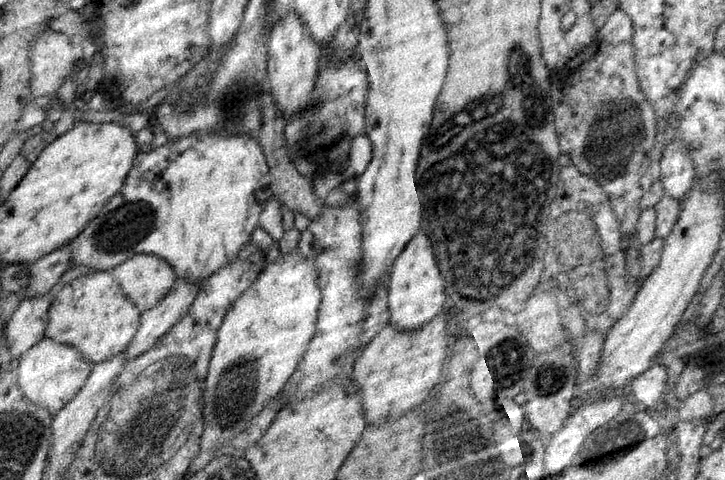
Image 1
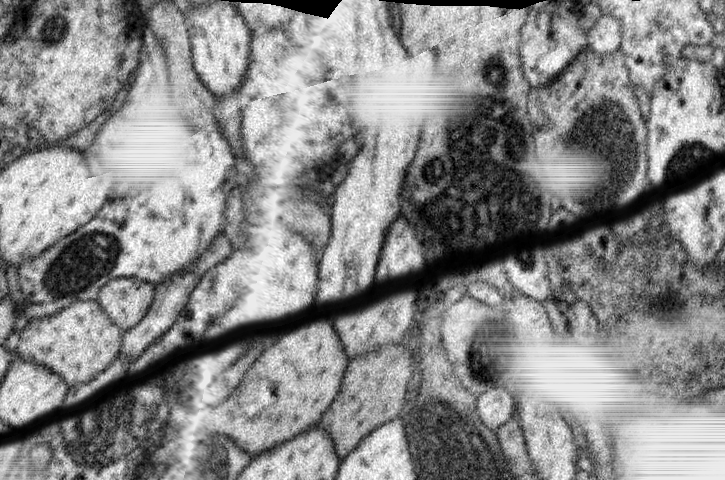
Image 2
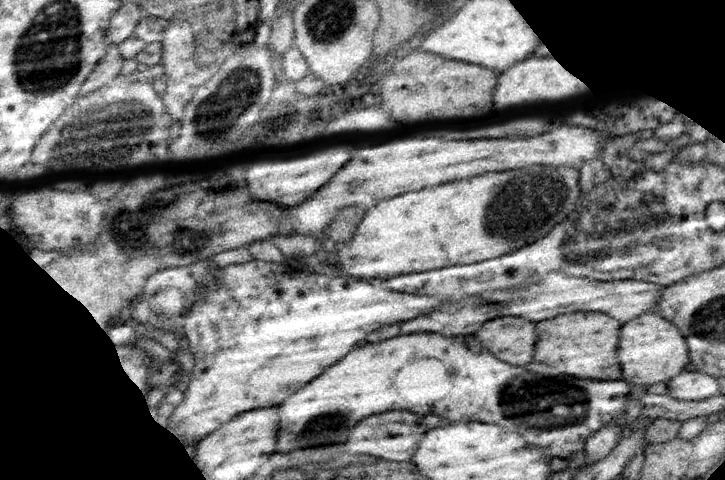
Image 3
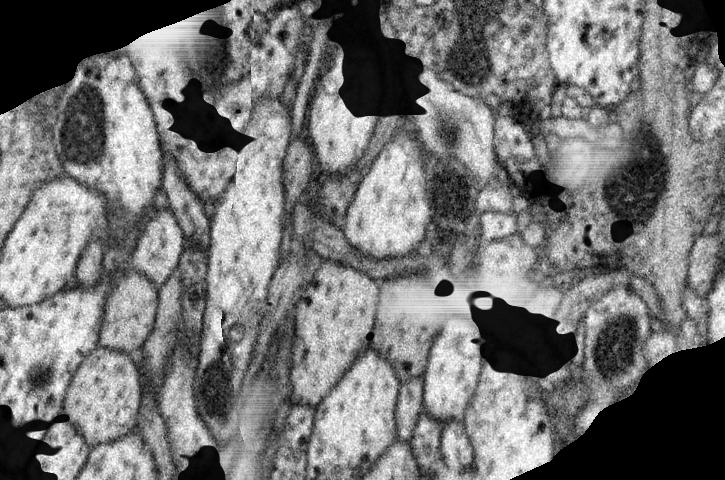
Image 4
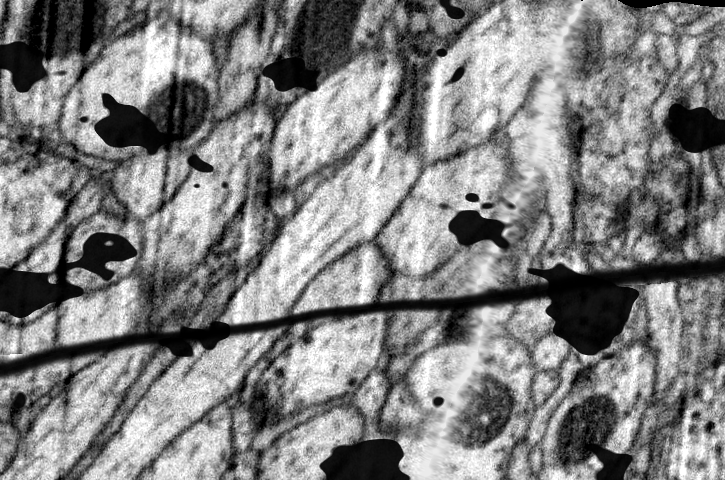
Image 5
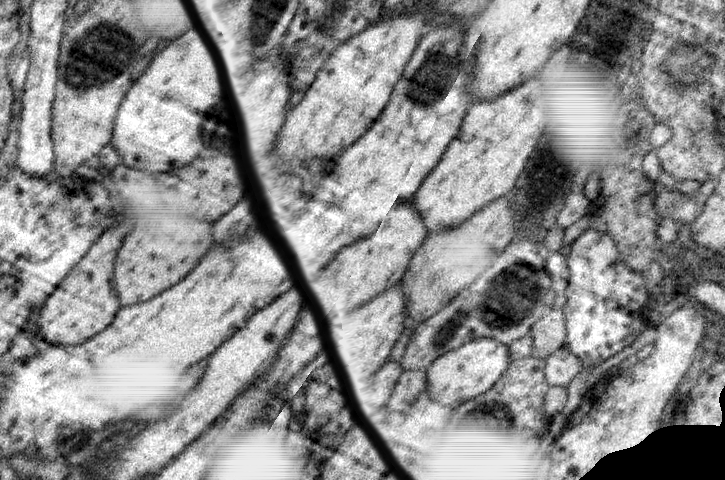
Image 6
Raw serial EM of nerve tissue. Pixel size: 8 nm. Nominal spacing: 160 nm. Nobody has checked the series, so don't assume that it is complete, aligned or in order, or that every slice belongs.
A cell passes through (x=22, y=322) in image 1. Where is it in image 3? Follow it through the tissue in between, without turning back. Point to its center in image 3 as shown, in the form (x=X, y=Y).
(x=687, y=385)

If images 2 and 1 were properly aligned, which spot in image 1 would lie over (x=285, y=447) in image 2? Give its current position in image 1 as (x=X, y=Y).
(x=313, y=474)

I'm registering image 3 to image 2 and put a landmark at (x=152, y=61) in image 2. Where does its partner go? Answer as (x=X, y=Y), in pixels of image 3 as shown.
(x=318, y=460)

